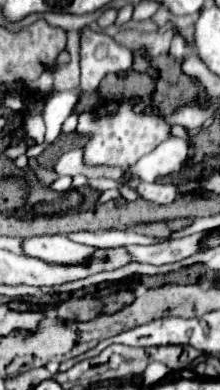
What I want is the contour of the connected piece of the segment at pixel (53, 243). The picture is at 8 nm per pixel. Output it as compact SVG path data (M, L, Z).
M41 235L25 241L25 253L55 265L89 265L97 247L71 241L67 235Z

